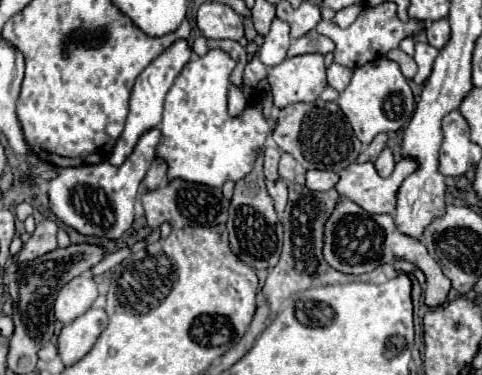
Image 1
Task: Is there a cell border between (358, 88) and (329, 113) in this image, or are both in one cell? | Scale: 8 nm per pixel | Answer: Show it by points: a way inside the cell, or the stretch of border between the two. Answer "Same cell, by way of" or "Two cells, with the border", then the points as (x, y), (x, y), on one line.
Two cells, with the border (336, 102), (346, 115), (356, 138), (364, 146)

